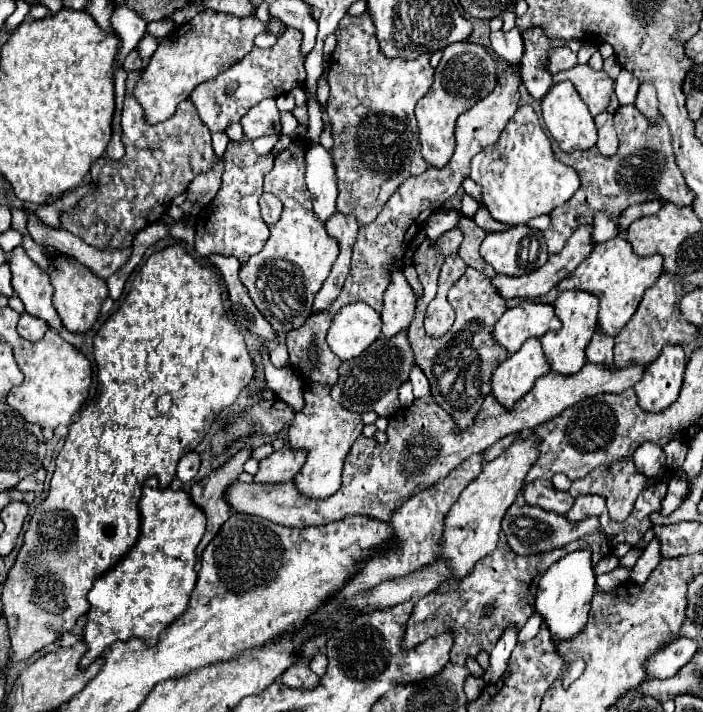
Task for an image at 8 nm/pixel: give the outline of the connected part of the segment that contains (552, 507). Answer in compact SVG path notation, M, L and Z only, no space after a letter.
M538 478L530 484L524 486L524 502L528 506L538 506L542 510L548 510L548 512L554 512L554 514L566 514L572 504L574 504L574 498L568 494L568 492L560 492L552 486L550 480L544 480L544 478Z

